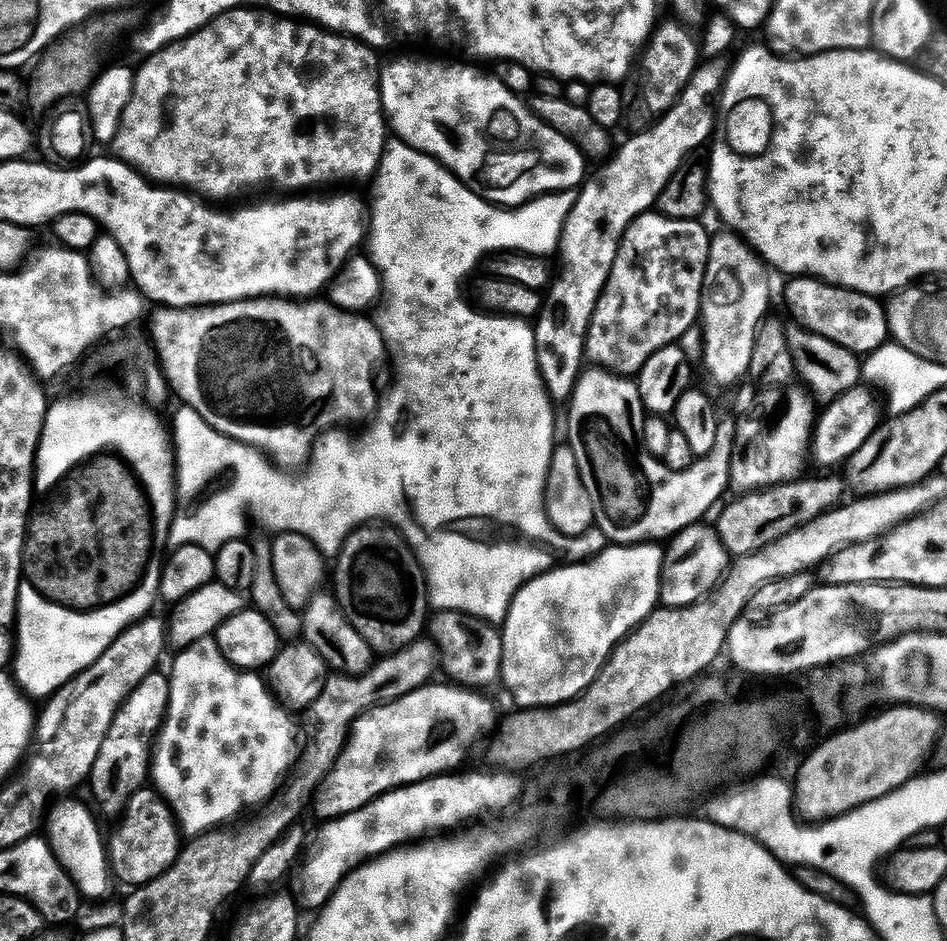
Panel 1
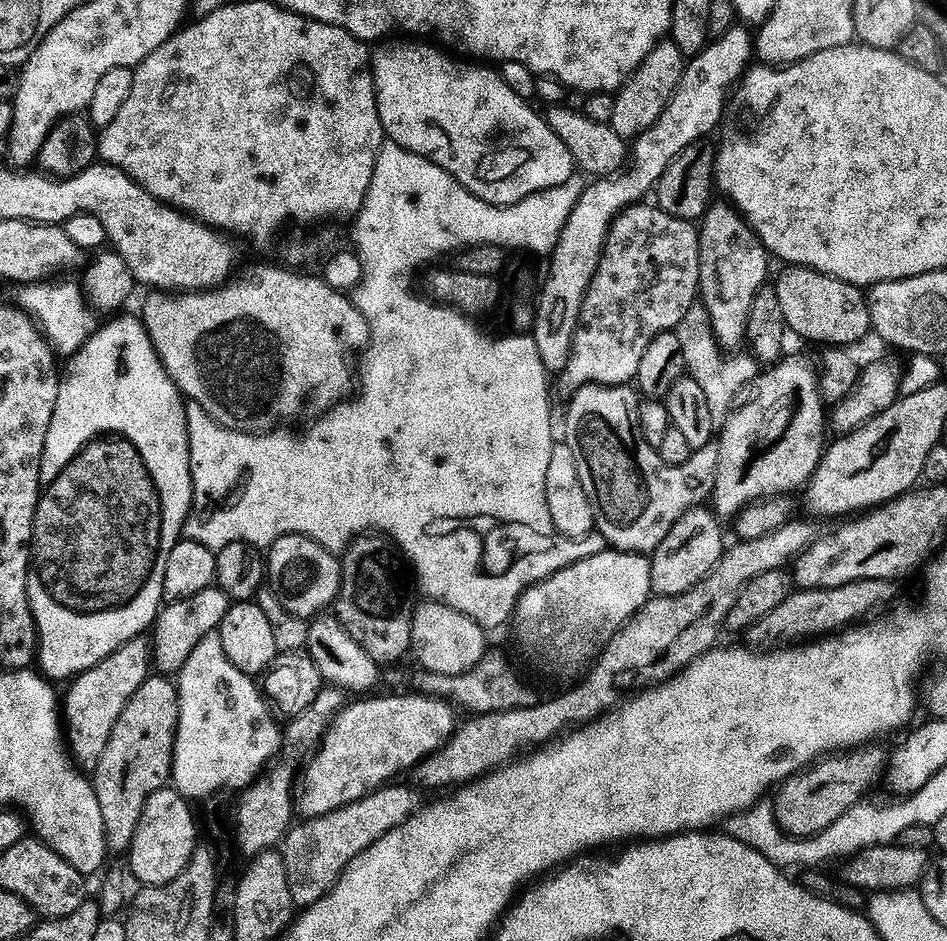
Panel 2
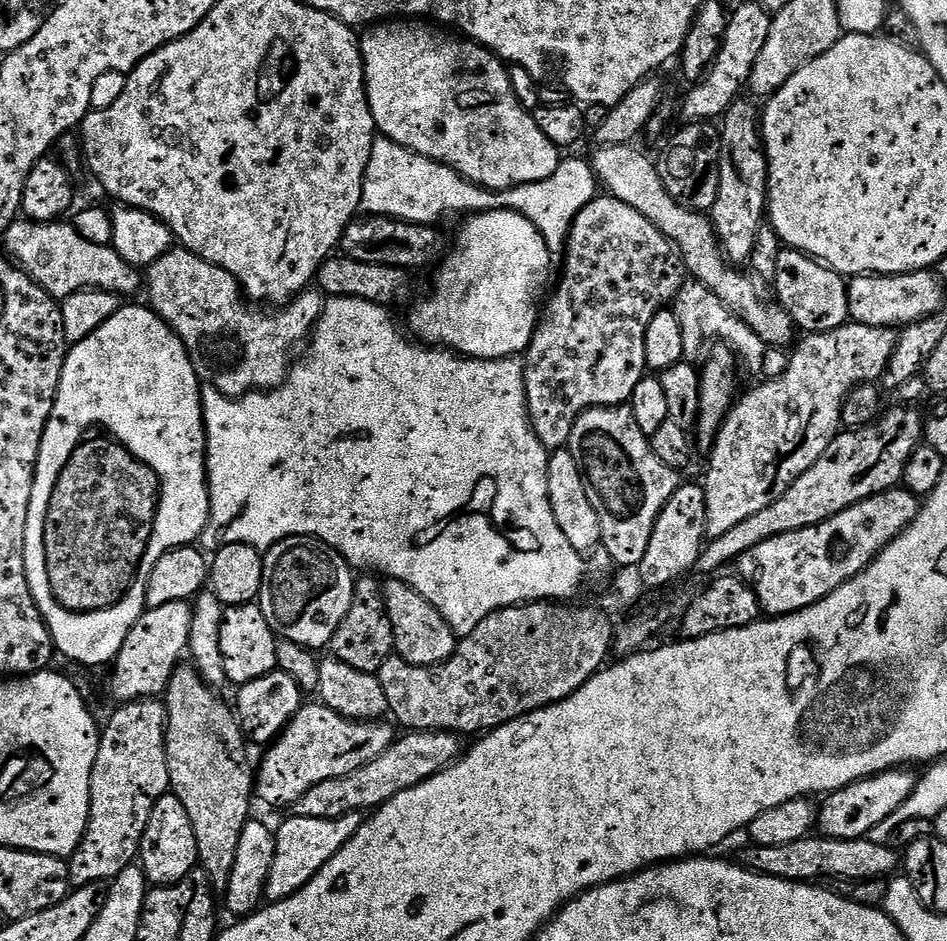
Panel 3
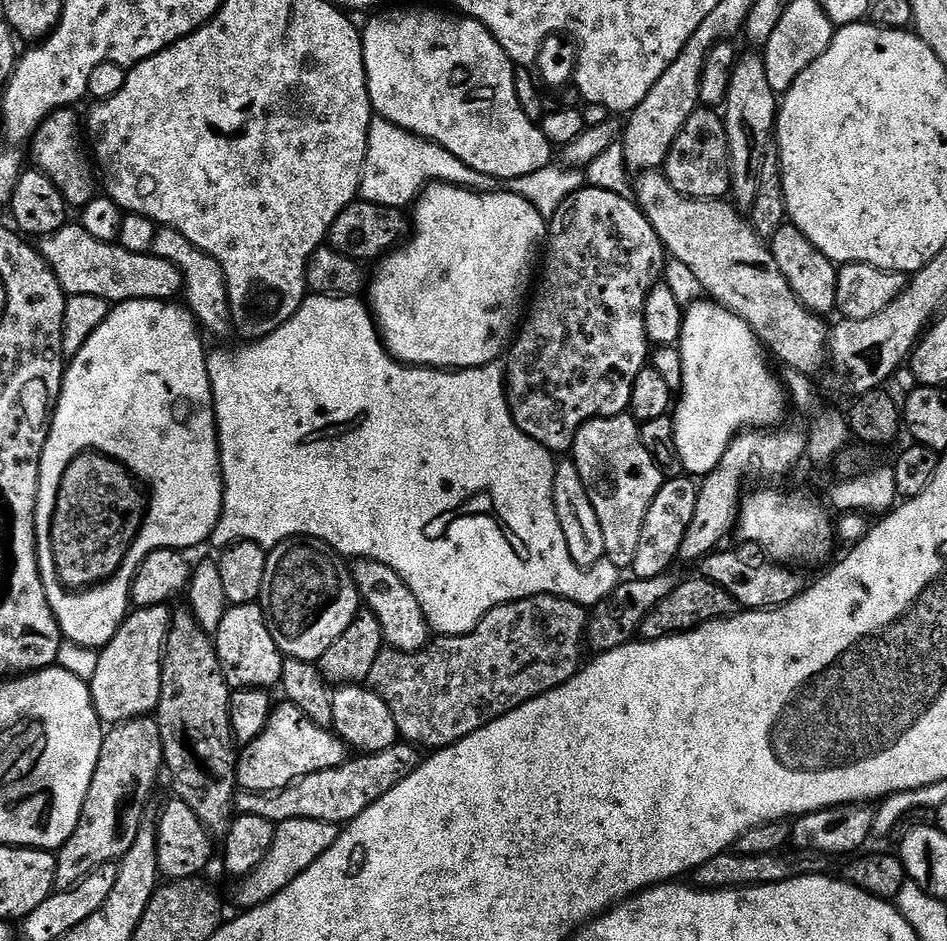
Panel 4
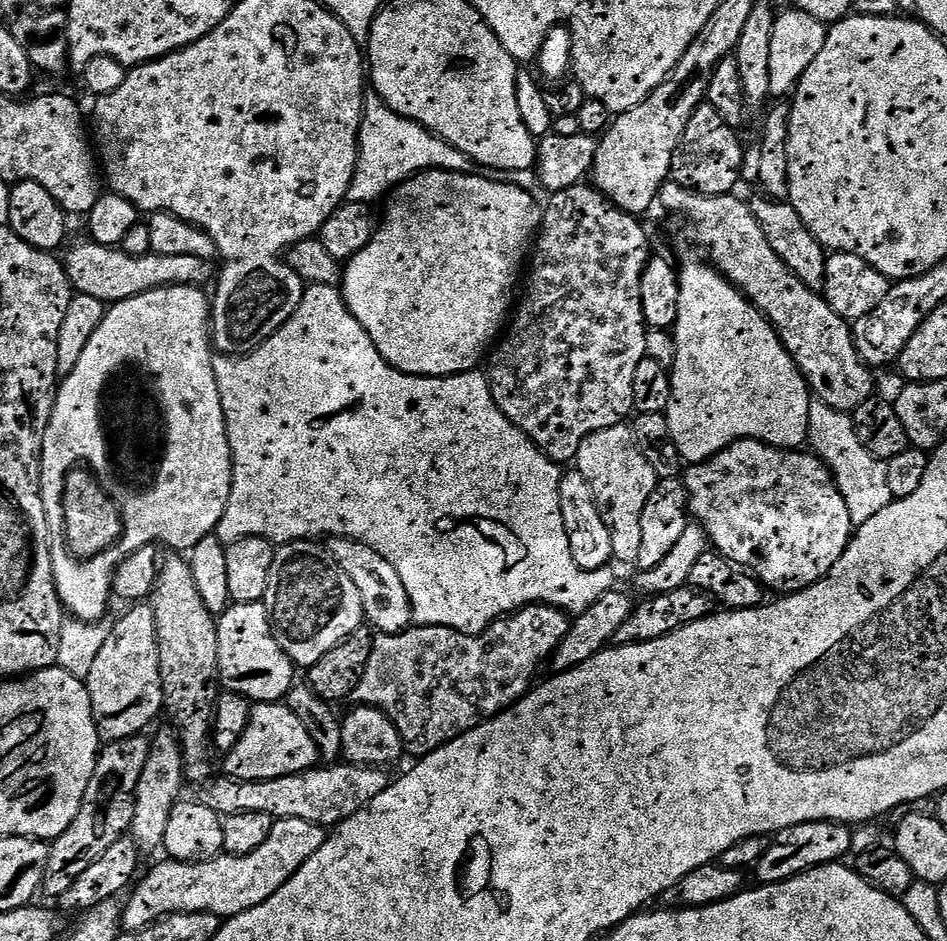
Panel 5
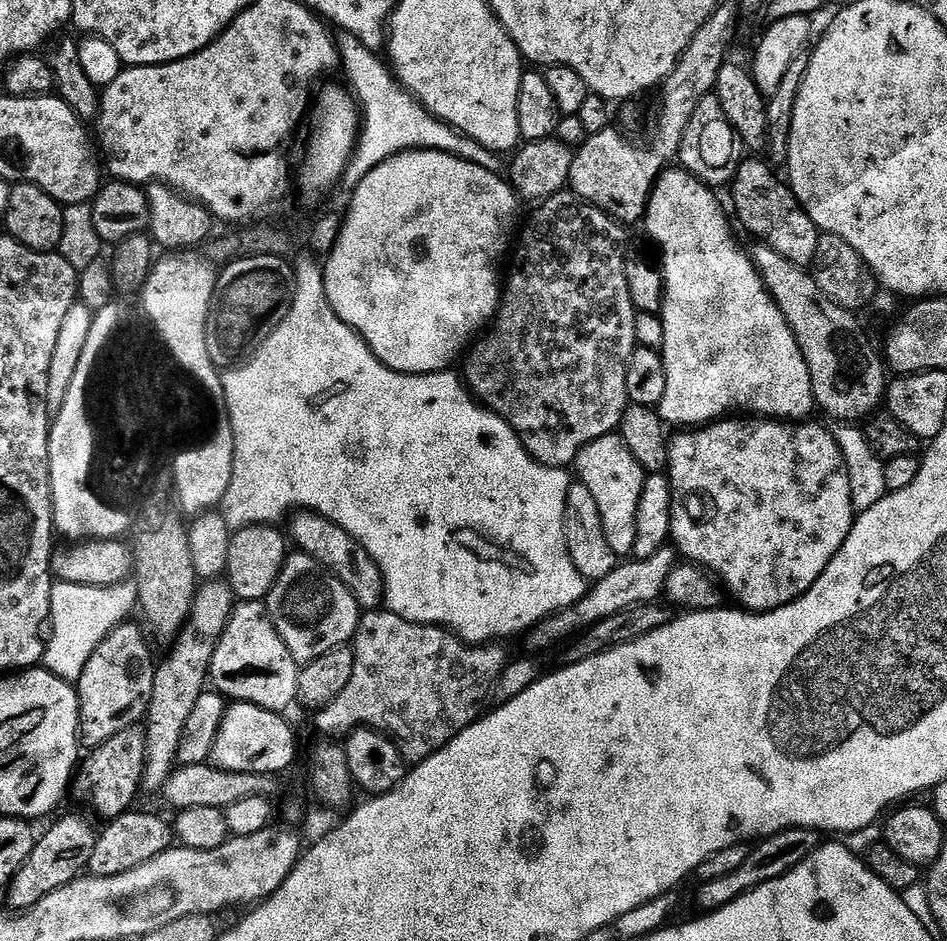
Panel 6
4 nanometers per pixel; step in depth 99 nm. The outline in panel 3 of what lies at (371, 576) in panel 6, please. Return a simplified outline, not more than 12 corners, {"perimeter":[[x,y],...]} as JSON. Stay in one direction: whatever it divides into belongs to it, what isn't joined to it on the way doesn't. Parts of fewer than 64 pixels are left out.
{"perimeter":[[387,579],[395,653],[412,665],[449,659],[458,637],[410,586]]}

